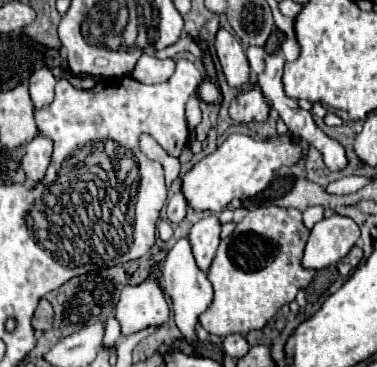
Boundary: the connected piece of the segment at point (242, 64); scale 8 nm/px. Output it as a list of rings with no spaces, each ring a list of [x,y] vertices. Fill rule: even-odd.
[[[221,28],[217,32],[215,48],[217,48],[219,62],[223,66],[223,72],[225,72],[229,86],[241,88],[243,84],[247,84],[251,68],[249,68],[245,52],[241,48],[241,42],[233,34],[229,34],[225,28]]]

